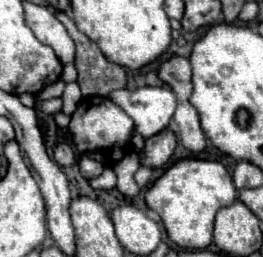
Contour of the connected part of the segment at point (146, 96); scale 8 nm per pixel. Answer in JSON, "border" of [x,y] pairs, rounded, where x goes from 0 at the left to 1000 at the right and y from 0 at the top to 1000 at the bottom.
{"border":[[[540,335],[540,342],[510,342],[510,350],[464,342],[464,350],[426,350],[411,366],[411,381],[426,397],[456,405],[456,420],[510,467],[517,514],[540,521],[548,537],[586,529],[593,514],[624,506],[669,428],[669,366],[639,335]]]}

